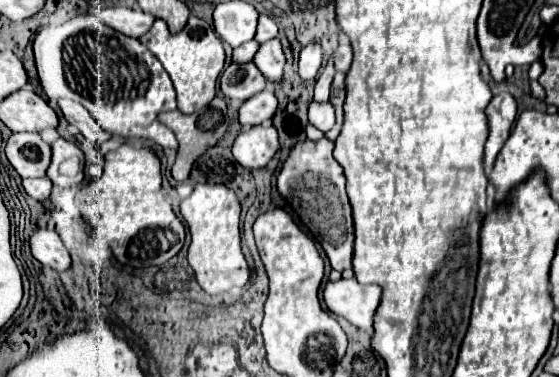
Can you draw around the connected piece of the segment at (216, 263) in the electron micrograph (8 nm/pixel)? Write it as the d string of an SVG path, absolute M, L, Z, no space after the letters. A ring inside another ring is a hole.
M196 184L194 192L186 200L182 200L180 212L182 212L182 216L190 228L192 242L188 246L188 264L192 266L200 288L210 296L224 294L230 288L244 288L250 280L250 266L248 266L248 262L240 250L240 230L238 230L240 202L238 202L236 194L230 188L226 188L224 184Z

